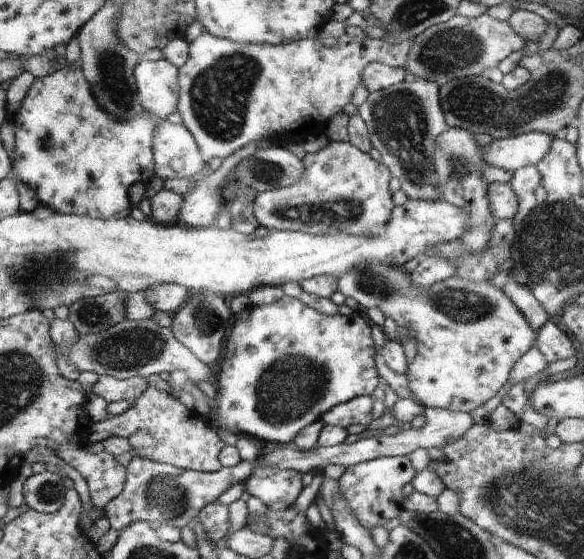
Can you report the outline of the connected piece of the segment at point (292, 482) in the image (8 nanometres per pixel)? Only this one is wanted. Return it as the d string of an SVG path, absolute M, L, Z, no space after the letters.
M258 459L253 472L245 481L245 489L251 496L258 497L267 509L286 509L294 505L304 488L302 476L296 470L272 469Z

